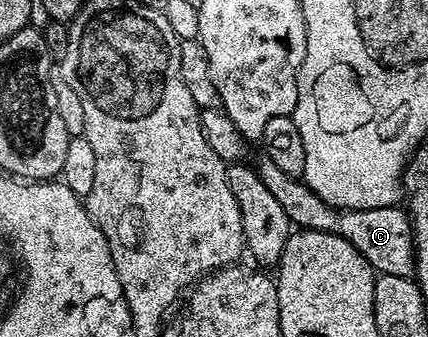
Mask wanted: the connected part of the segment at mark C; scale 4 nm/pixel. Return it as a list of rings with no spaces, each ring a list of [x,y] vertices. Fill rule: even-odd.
[[[262,155],[260,161],[255,164],[259,178],[263,179],[263,184],[279,201],[279,206],[283,207],[292,225],[300,229],[315,229],[320,232],[333,233],[336,236],[343,237],[345,241],[351,241],[352,245],[368,260],[368,264],[373,270],[382,276],[392,274],[396,277],[411,278],[411,246],[409,246],[409,232],[407,232],[407,222],[403,214],[383,210],[383,212],[374,212],[372,209],[353,210],[331,207],[323,202],[321,198],[310,190],[300,179],[283,173],[279,166],[271,162],[269,156]]]

